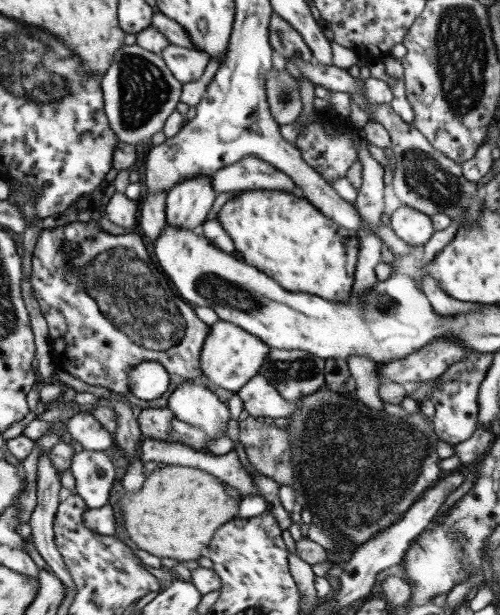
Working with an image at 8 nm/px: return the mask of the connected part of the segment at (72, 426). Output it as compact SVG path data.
M79 412L65 422L65 436L78 448L104 451L114 442L110 433L91 412Z

